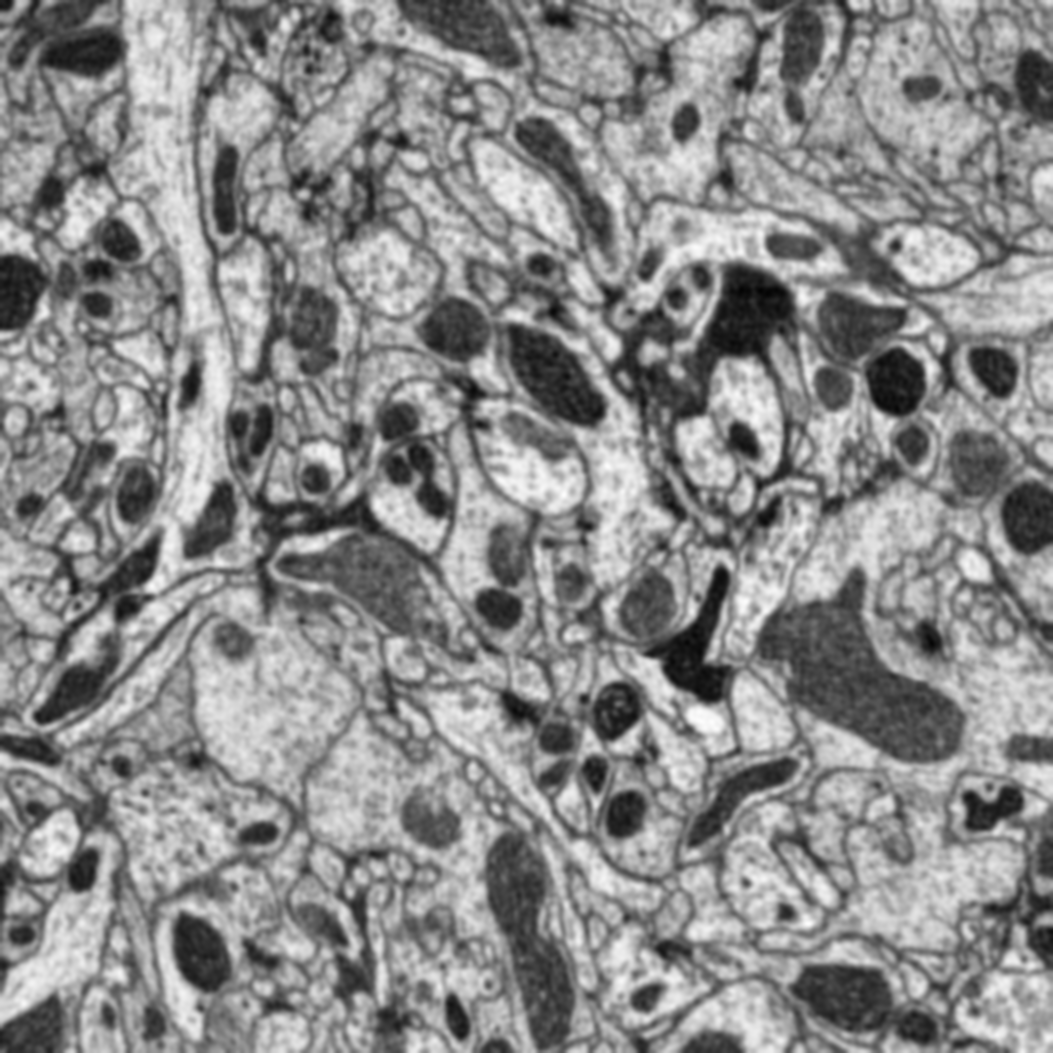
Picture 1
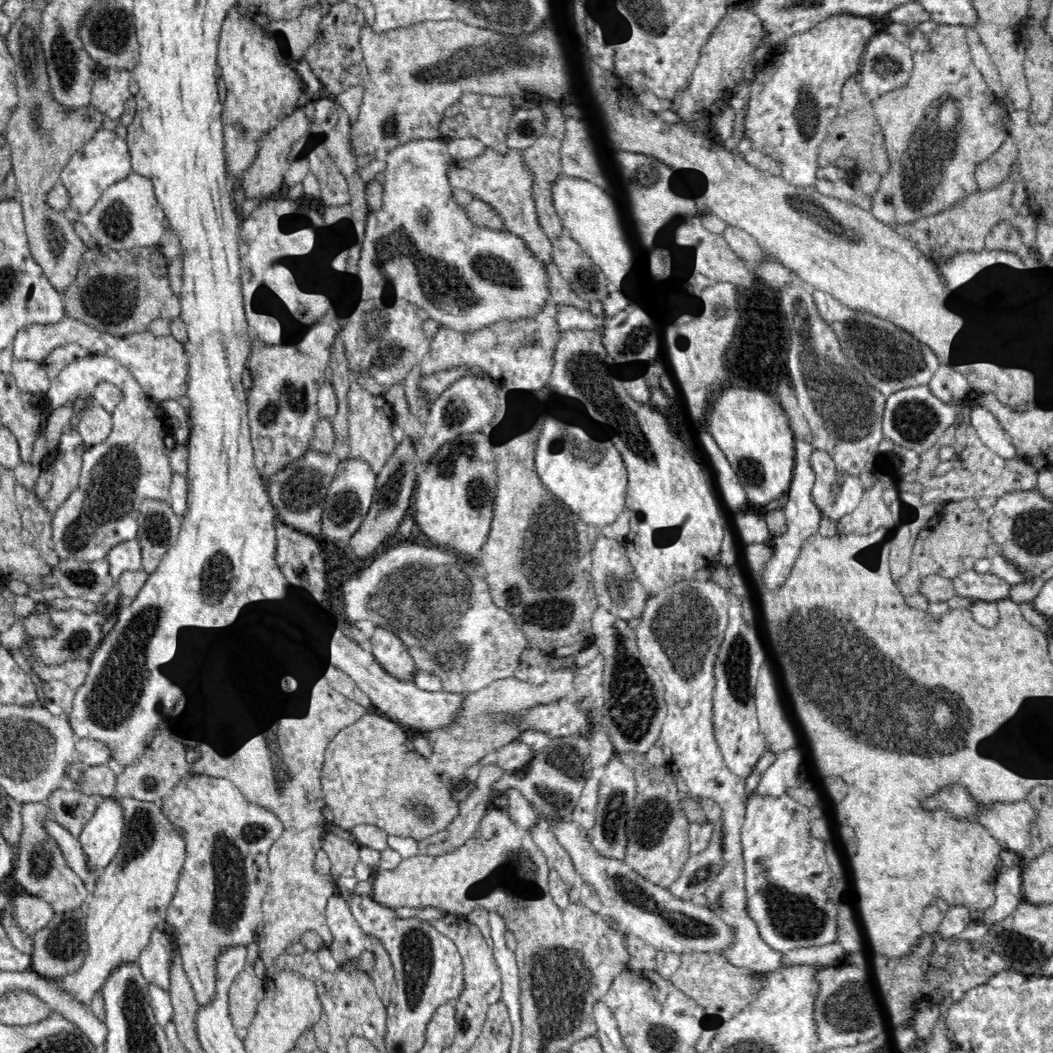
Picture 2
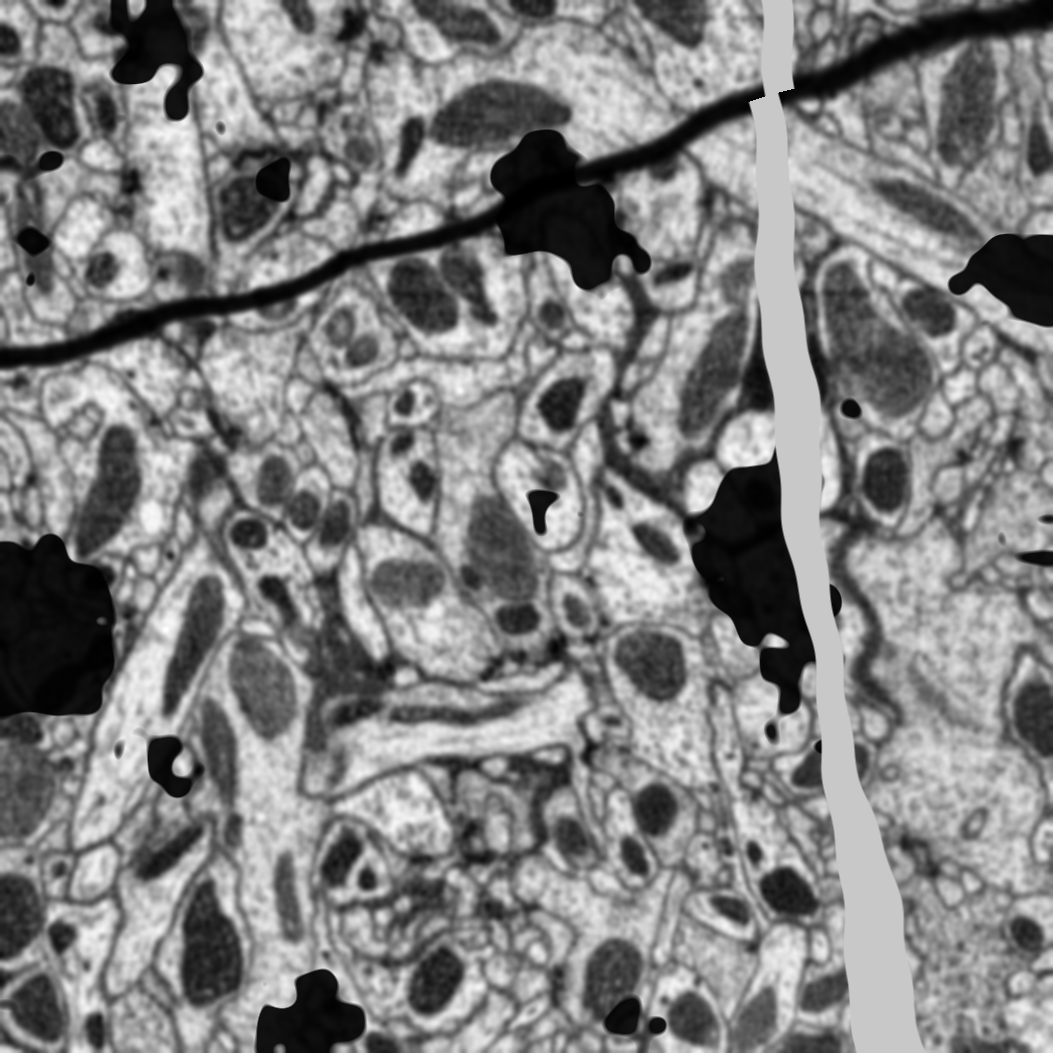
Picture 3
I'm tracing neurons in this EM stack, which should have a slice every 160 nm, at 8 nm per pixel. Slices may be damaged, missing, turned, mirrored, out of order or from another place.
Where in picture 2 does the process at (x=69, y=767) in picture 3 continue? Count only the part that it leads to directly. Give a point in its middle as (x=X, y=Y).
(x=25, y=749)

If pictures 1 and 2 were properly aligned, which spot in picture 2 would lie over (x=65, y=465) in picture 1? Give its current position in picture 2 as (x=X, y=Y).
(x=69, y=476)

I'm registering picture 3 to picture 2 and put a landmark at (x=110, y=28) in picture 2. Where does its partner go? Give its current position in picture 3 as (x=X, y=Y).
(x=84, y=85)

